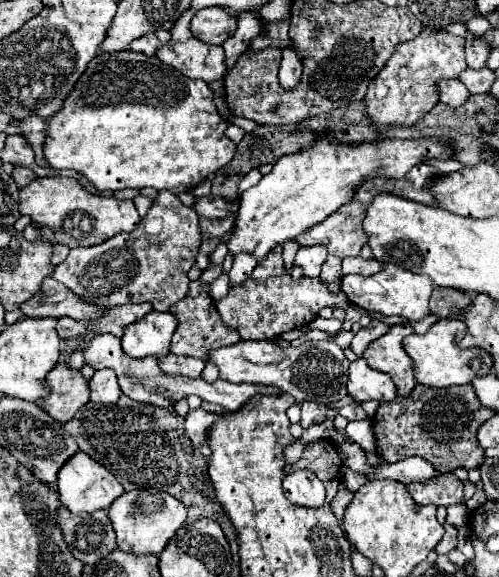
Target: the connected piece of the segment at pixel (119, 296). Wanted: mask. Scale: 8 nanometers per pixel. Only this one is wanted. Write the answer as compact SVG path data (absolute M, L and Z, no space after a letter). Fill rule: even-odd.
M162 190L153 199L152 207L134 232L116 234L98 246L70 250L68 258L54 268L52 278L62 282L86 302L102 306L150 302L154 310L168 312L172 304L180 302L188 294L188 270L196 262L198 248L200 226L196 210L186 208L178 196ZM149 223L150 230L154 228L154 231L160 232L148 232Z

